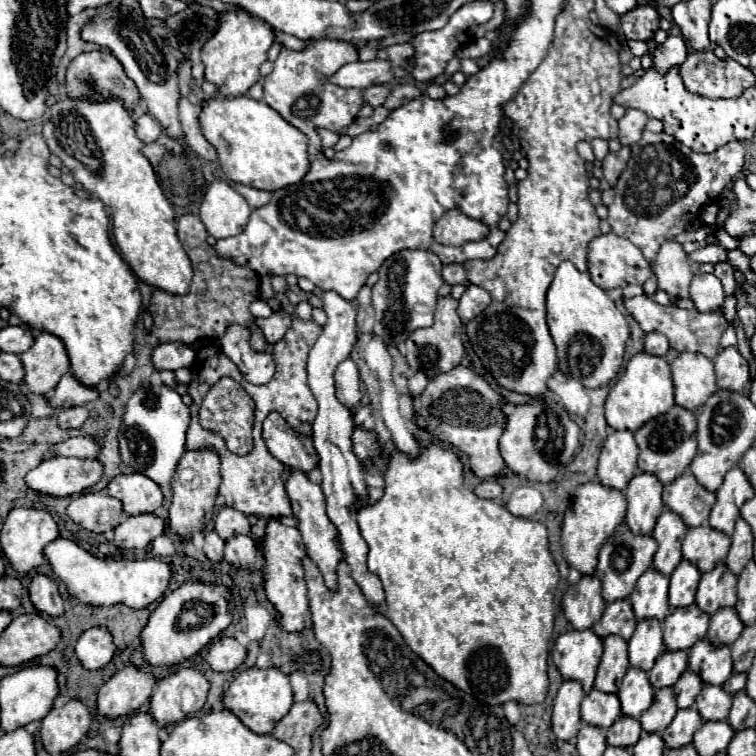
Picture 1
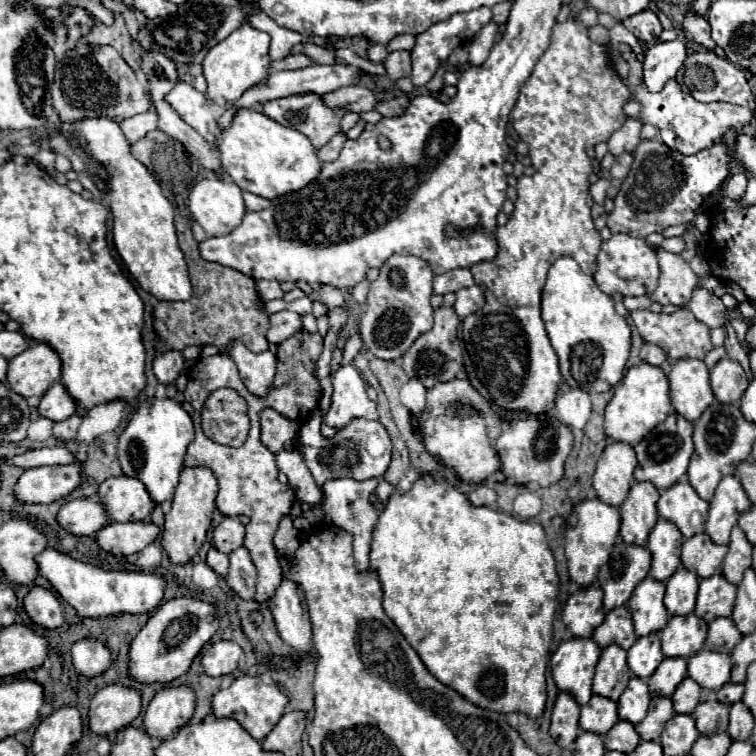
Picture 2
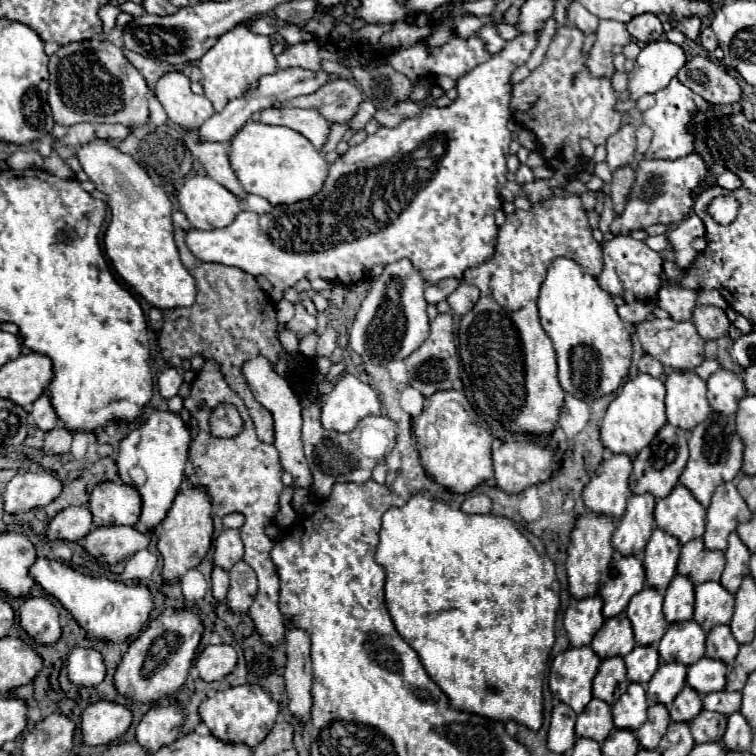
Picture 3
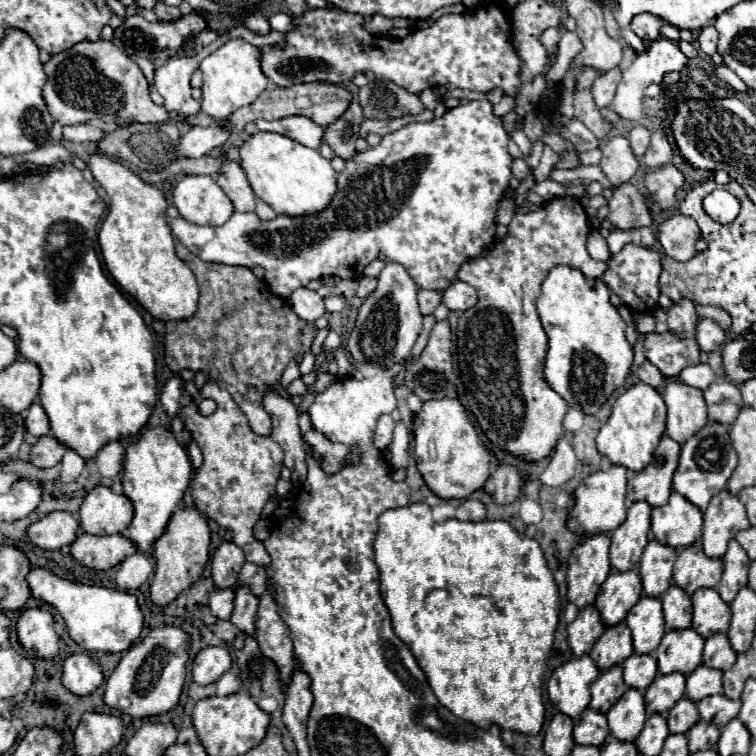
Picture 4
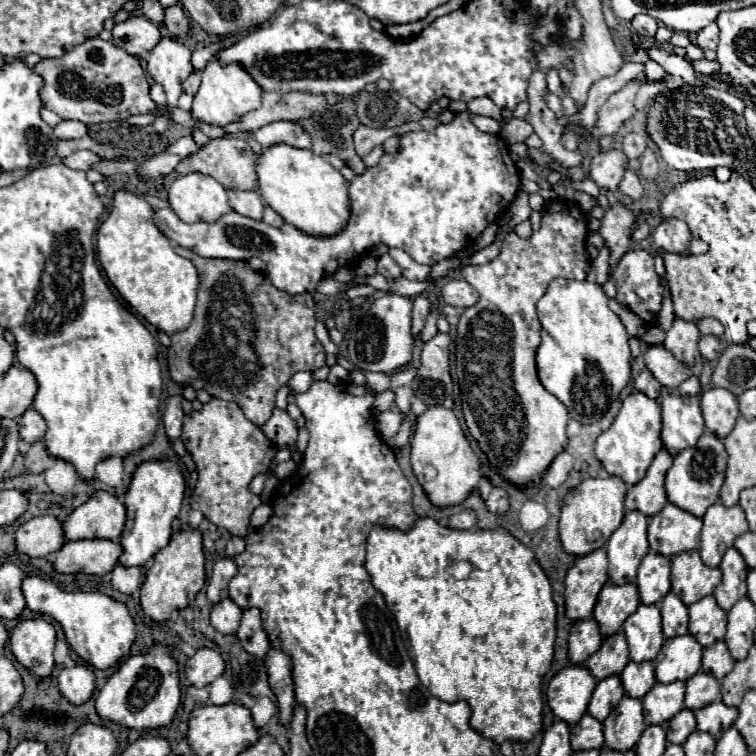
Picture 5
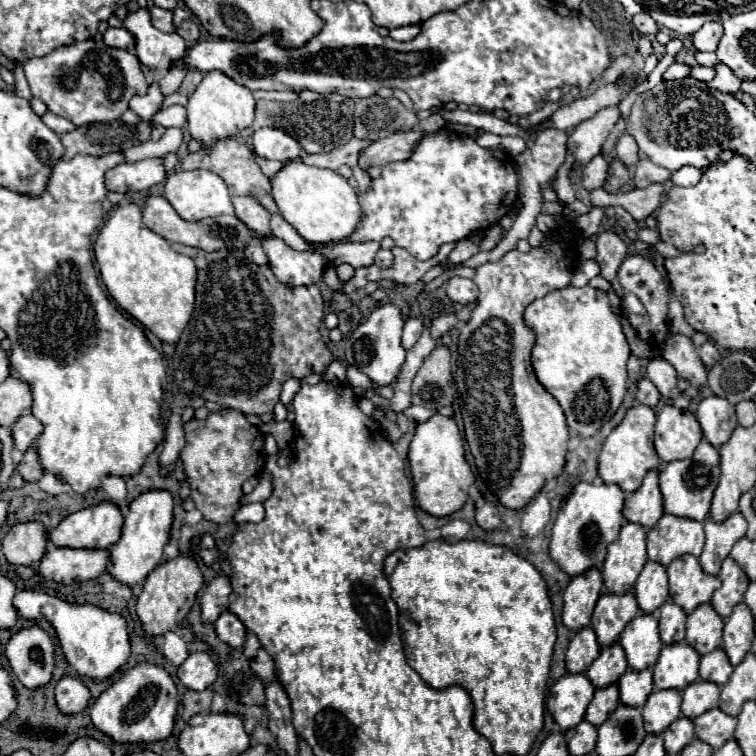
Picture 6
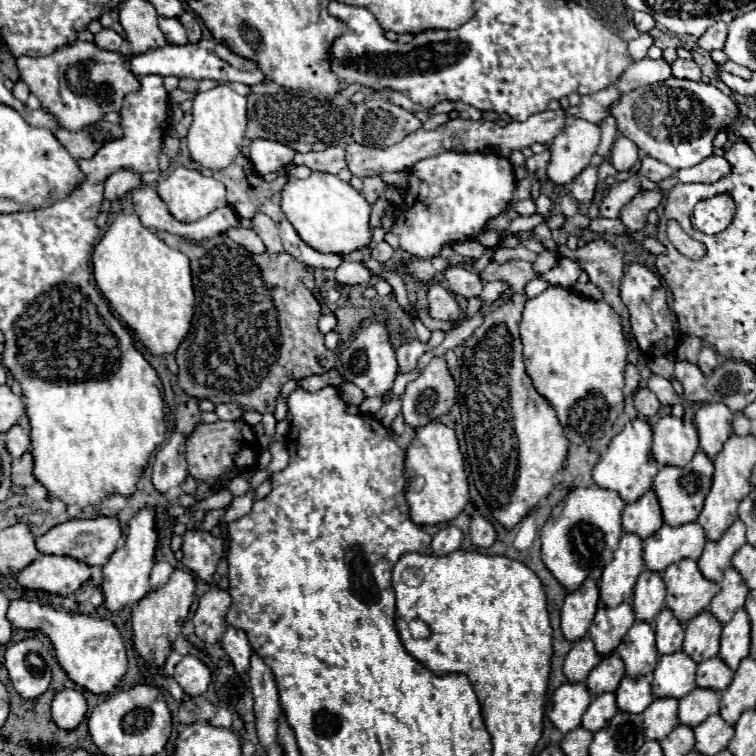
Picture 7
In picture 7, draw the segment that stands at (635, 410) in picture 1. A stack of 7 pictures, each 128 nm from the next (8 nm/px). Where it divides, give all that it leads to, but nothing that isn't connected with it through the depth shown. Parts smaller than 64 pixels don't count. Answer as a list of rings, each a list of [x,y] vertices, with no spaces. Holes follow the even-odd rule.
[[[636,418],[632,422],[628,422],[624,426],[624,430],[612,438],[608,452],[600,456],[598,464],[594,466],[592,478],[600,488],[606,490],[614,490],[620,494],[620,498],[626,504],[636,502],[640,496],[644,496],[650,488],[652,488],[652,480],[658,472],[658,464],[652,458],[652,428],[648,424],[648,420],[644,418]]]

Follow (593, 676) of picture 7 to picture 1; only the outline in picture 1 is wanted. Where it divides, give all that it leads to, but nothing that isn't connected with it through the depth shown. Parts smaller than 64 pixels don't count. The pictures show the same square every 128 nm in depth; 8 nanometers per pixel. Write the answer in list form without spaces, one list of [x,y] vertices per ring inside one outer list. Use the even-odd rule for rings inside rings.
[[[616,600],[606,604],[604,616],[594,624],[594,632],[600,638],[606,638],[610,634],[620,636],[624,640],[630,640],[636,628],[636,618],[632,612],[632,606],[628,600]]]

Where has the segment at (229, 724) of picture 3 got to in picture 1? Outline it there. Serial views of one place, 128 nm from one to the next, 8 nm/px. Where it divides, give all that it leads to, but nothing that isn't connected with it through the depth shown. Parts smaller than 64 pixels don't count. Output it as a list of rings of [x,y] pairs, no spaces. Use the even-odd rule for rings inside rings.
[[[248,668],[240,672],[224,692],[224,708],[236,714],[254,734],[270,734],[280,718],[284,718],[294,702],[290,680],[278,668]]]

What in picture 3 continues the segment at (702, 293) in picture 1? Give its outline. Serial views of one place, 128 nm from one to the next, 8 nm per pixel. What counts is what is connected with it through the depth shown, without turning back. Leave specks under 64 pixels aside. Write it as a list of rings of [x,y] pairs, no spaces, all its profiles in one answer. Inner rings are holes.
[[[696,306],[696,312],[692,316],[692,322],[702,336],[702,340],[716,340],[728,334],[730,320],[726,318],[726,312],[714,306]]]

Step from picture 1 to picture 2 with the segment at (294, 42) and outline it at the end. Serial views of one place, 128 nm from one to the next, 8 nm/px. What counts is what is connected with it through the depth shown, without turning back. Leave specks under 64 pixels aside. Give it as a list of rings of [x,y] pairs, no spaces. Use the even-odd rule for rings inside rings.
[[[298,44],[292,48],[292,52],[302,52],[306,56],[310,56],[316,64],[336,64],[338,58],[334,54],[334,50],[322,48],[322,46],[314,46],[314,44]]]

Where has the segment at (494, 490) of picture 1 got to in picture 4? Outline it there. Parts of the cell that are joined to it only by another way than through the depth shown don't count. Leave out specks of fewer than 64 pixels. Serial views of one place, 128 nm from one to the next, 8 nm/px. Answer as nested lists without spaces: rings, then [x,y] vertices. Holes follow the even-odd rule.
[[[464,500],[456,510],[456,520],[462,522],[480,522],[486,516],[486,508],[478,500]]]

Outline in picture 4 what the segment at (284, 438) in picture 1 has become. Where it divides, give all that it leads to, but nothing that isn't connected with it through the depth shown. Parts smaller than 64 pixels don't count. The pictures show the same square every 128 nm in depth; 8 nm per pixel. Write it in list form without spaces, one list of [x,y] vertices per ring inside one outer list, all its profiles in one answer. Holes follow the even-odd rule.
[[[176,242],[176,254],[196,274],[200,302],[192,318],[166,324],[168,368],[174,374],[180,374],[186,368],[202,372],[208,380],[232,394],[256,434],[268,436],[270,416],[262,406],[264,392],[278,386],[288,362],[300,362],[302,356],[310,352],[318,328],[312,322],[298,318],[284,298],[270,294],[268,286],[258,280],[250,268],[204,262],[180,242]]]

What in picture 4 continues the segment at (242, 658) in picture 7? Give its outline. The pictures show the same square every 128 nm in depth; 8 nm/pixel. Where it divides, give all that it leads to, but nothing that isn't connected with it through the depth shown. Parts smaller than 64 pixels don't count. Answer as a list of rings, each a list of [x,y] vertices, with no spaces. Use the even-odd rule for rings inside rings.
[[[214,590],[210,594],[210,612],[212,616],[216,616],[218,620],[230,620],[232,610],[234,610],[234,590]]]

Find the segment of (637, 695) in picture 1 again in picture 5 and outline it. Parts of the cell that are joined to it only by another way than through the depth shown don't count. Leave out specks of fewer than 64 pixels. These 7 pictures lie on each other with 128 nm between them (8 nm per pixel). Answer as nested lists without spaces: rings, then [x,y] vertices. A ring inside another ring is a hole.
[[[624,696],[620,704],[610,712],[608,720],[602,722],[604,746],[618,752],[634,750],[644,728],[646,724],[644,724],[642,700],[632,700],[630,696]]]

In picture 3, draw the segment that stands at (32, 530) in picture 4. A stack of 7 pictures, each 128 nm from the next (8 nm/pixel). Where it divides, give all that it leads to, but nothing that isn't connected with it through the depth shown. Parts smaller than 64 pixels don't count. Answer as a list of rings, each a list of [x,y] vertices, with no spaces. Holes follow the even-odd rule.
[[[70,506],[58,512],[48,528],[46,536],[50,540],[66,540],[66,542],[78,542],[92,530],[92,514],[88,508]]]

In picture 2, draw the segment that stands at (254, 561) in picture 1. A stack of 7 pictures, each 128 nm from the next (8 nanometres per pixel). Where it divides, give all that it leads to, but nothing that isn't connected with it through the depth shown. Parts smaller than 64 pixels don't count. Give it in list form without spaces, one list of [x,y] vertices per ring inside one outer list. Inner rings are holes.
[[[242,546],[230,556],[230,572],[226,578],[228,586],[242,600],[252,600],[256,592],[256,568],[248,556],[248,550]]]

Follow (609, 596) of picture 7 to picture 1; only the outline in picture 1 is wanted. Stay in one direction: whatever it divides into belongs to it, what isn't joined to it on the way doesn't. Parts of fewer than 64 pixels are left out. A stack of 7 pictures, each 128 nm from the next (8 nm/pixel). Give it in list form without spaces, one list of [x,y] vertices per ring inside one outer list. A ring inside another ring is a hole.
[[[640,472],[640,474],[636,474],[630,480],[624,496],[628,500],[628,512],[626,512],[626,520],[624,522],[630,528],[630,532],[632,534],[652,534],[658,516],[664,512],[664,504],[660,500],[660,496],[662,496],[662,484],[660,484],[660,480],[654,474]]]

